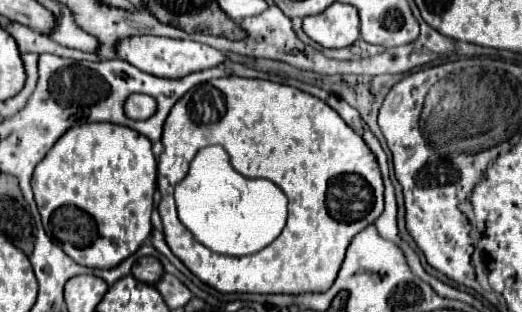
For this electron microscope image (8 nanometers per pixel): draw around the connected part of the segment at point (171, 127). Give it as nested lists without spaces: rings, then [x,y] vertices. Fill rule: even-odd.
[[[217,78],[217,80],[209,80],[197,88],[191,88],[171,110],[171,114],[167,116],[165,120],[165,126],[163,126],[163,152],[159,156],[159,164],[157,164],[157,188],[161,192],[161,202],[159,202],[159,214],[161,214],[161,220],[163,220],[163,232],[165,232],[165,240],[171,248],[171,252],[205,284],[209,284],[211,288],[219,290],[219,292],[249,292],[249,294],[307,294],[307,292],[325,292],[337,278],[337,272],[343,264],[343,258],[345,258],[345,252],[347,252],[347,246],[349,242],[361,232],[365,230],[367,226],[371,226],[383,212],[383,180],[381,180],[381,172],[379,172],[379,164],[373,156],[373,152],[369,150],[369,146],[341,120],[341,116],[329,108],[323,100],[307,94],[307,92],[301,92],[293,86],[285,86],[285,84],[277,84],[277,82],[269,82],[269,80],[253,80],[253,78]],[[213,144],[219,144],[227,150],[227,154],[231,156],[231,164],[233,168],[243,174],[243,176],[249,176],[249,178],[269,178],[273,184],[277,184],[285,196],[289,198],[289,216],[287,216],[287,224],[281,232],[281,236],[277,236],[277,240],[273,240],[273,244],[269,244],[269,248],[263,248],[259,252],[255,252],[253,256],[217,256],[215,252],[209,250],[209,248],[203,246],[203,244],[197,244],[197,238],[191,236],[191,232],[181,224],[181,220],[177,220],[177,208],[175,208],[175,198],[173,198],[173,192],[175,192],[175,186],[179,184],[179,180],[185,178],[185,174],[189,172],[189,164],[193,160],[193,156],[199,152],[199,148],[205,148],[205,146],[213,146]]]

